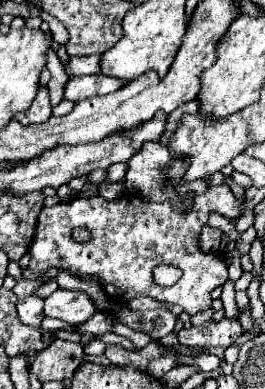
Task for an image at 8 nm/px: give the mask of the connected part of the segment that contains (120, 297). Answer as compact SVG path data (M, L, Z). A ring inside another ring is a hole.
M210 186L204 194L194 194L190 212L174 210L170 202L146 202L124 194L120 200L104 200L102 196L74 198L50 208L42 208L36 224L34 242L30 248L32 272L48 268L62 268L76 276L98 276L102 288L112 300L126 304L136 296L150 296L162 302L182 306L190 316L210 308L210 292L222 286L228 278L226 258L218 254L204 254L198 248L198 236L208 222L208 210L224 214L228 220L240 216L244 200L236 200L230 186ZM84 226L90 232L88 242L76 242L72 228ZM160 264L178 266L184 274L174 286L160 286L154 282L152 270Z

